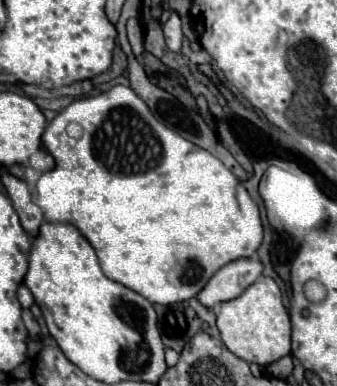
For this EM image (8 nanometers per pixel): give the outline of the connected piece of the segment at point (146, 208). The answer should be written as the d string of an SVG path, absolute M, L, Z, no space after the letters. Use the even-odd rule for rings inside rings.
M114 86L108 92L90 96L90 98L78 98L72 104L68 104L60 112L60 116L56 116L46 126L46 132L42 136L42 144L44 144L46 152L50 152L56 160L56 168L52 172L42 174L38 184L34 186L34 202L42 208L44 218L50 220L50 222L66 222L66 224L74 224L76 228L80 228L80 232L86 236L86 240L96 250L102 272L110 280L116 280L116 282L128 286L130 290L138 292L140 296L144 296L152 304L176 304L176 302L184 302L184 300L194 298L208 284L208 280L214 276L216 270L220 270L222 266L226 266L226 264L230 264L238 258L252 258L256 254L256 250L260 248L260 244L262 244L260 212L258 212L258 206L254 204L254 200L250 198L250 194L246 192L246 188L242 186L242 182L216 156L212 156L210 152L198 148L196 144L188 142L186 138L182 138L174 130L166 128L164 124L160 124L152 116L146 102L140 100L134 94L134 90L128 88L128 86ZM70 122L78 122L82 126L84 132L82 132L80 138L70 138L66 134L66 126Z

